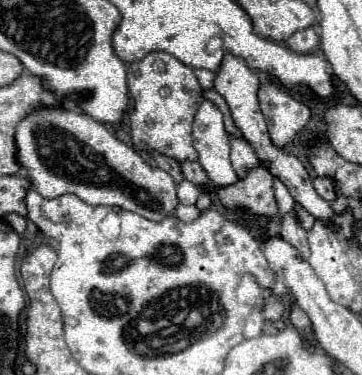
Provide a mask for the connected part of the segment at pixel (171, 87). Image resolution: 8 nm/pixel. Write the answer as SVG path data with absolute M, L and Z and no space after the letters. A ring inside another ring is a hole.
M152 52L140 62L128 64L128 90L136 106L130 110L132 142L140 150L158 150L180 162L198 160L192 146L192 120L202 102L202 88L194 70L166 52Z

